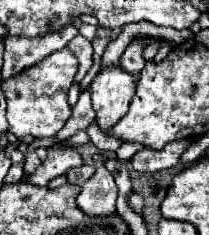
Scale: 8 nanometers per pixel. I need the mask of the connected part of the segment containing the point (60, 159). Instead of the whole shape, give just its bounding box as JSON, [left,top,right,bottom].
[29,143,83,187]

